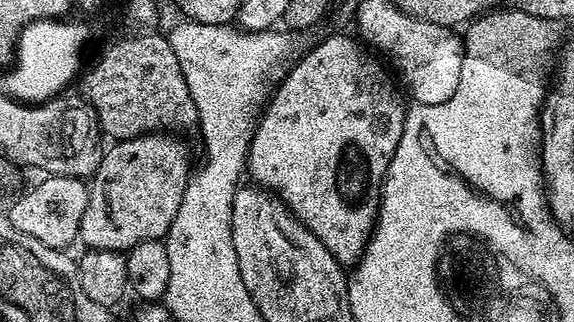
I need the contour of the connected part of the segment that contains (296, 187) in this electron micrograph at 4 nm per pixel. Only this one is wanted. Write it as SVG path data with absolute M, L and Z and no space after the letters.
M337 33L334 37L325 37L306 57L296 58L297 66L281 81L281 86L272 90L259 120L256 122L253 138L249 144L247 158L248 176L253 176L258 186L264 187L277 194L284 201L298 219L331 251L331 255L342 267L352 266L361 260L366 245L369 243L369 235L373 232L373 226L377 224L377 210L381 208L381 184L385 181L387 167L395 155L395 147L403 135L403 123L405 122L406 102L401 102L401 93L397 90L395 82L389 78L389 73L372 57L374 54L368 48L363 47L362 42L356 36L344 37Z

